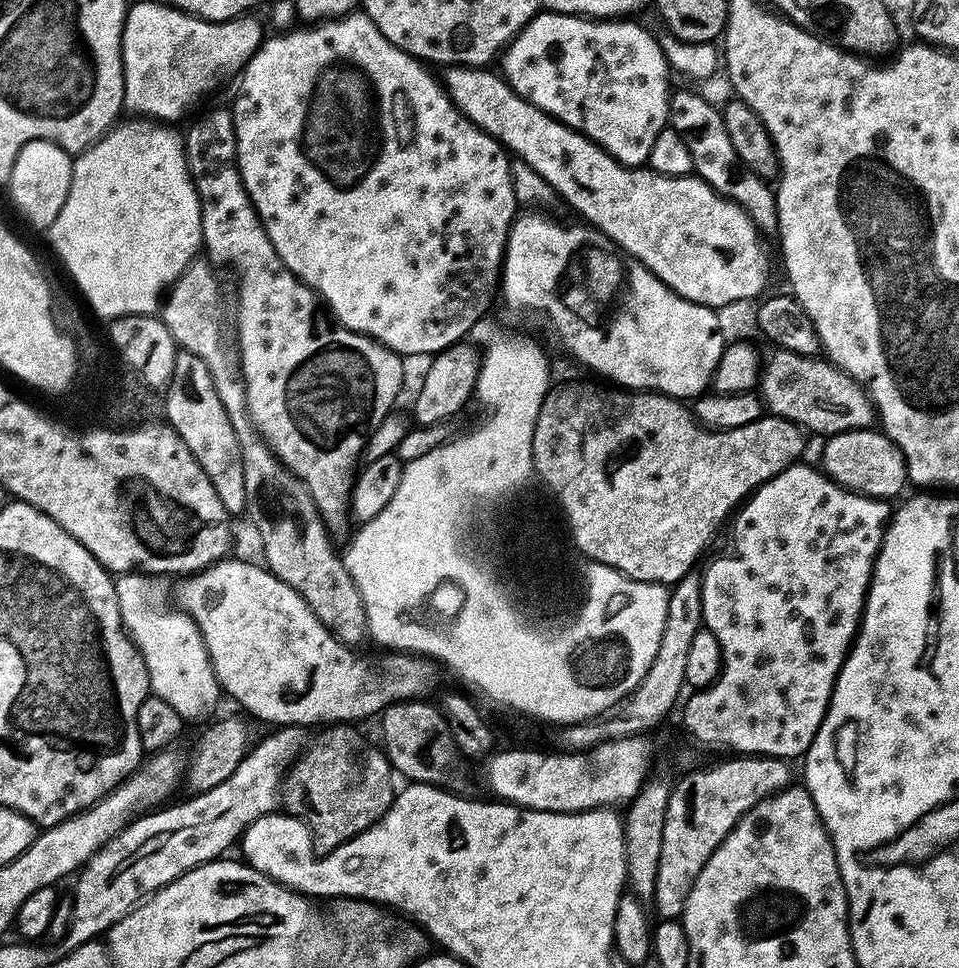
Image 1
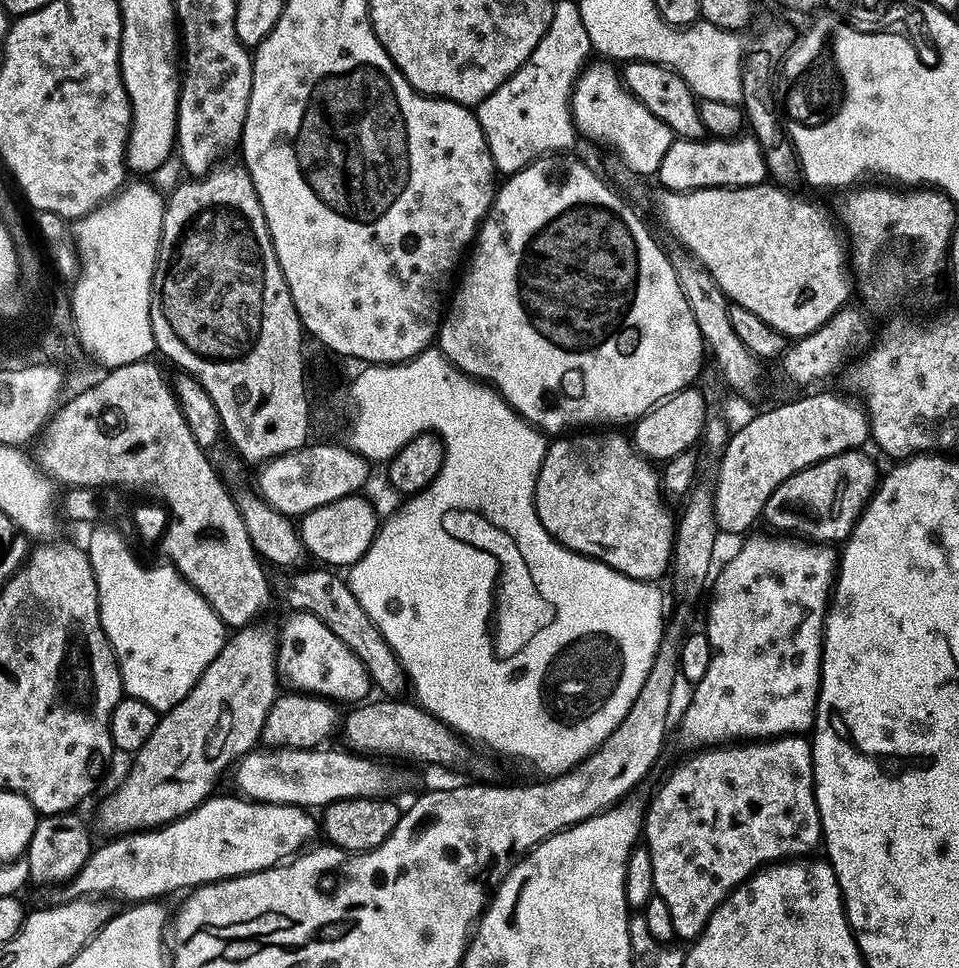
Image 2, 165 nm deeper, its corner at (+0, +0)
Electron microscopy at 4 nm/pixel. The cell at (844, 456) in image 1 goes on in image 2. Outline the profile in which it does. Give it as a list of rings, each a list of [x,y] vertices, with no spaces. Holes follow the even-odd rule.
[[[867,451],[847,452],[838,454],[834,458],[826,458],[826,462],[818,462],[818,466],[810,466],[802,470],[802,474],[794,474],[782,484],[771,496],[770,502],[765,508],[764,520],[773,527],[778,534],[793,534],[811,543],[836,546],[845,543],[856,529],[861,514],[868,507],[869,501],[875,496],[882,479],[882,472],[876,469],[876,464],[867,456]],[[786,508],[794,514],[786,514]],[[808,516],[811,520],[801,518]]]

